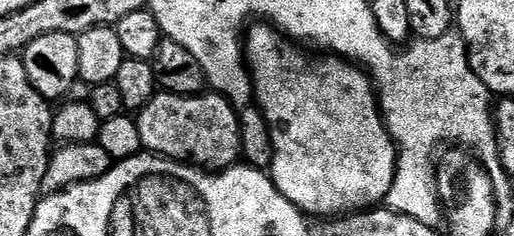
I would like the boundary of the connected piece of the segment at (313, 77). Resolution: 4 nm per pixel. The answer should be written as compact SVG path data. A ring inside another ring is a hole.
M257 21L248 28L243 39L245 58L247 66L253 77L253 89L255 92L255 103L261 114L266 119L270 131L270 143L273 146L273 161L271 174L273 183L305 216L329 215L325 217L344 217L358 211L367 211L384 204L389 198L389 190L395 181L397 173L397 146L393 144L393 138L385 127L385 119L381 116L379 106L379 95L373 86L373 80L358 64L346 61L332 53L313 53L308 55L304 46L298 45L294 40L284 36L276 27L265 21Z

